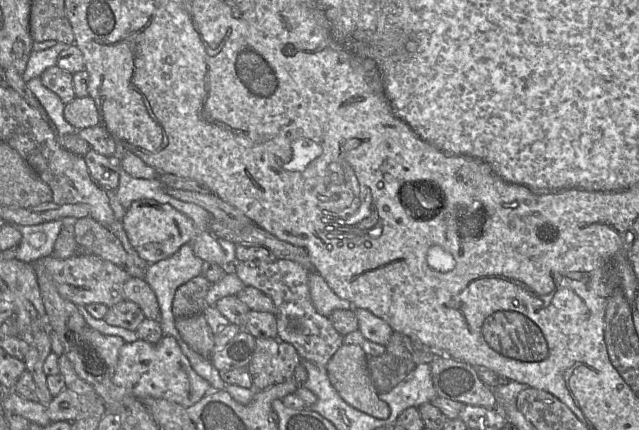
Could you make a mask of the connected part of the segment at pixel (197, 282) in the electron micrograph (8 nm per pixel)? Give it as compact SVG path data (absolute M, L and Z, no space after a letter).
M199 275L181 285L175 292L172 313L175 318L203 314L206 308L206 295L212 283Z

